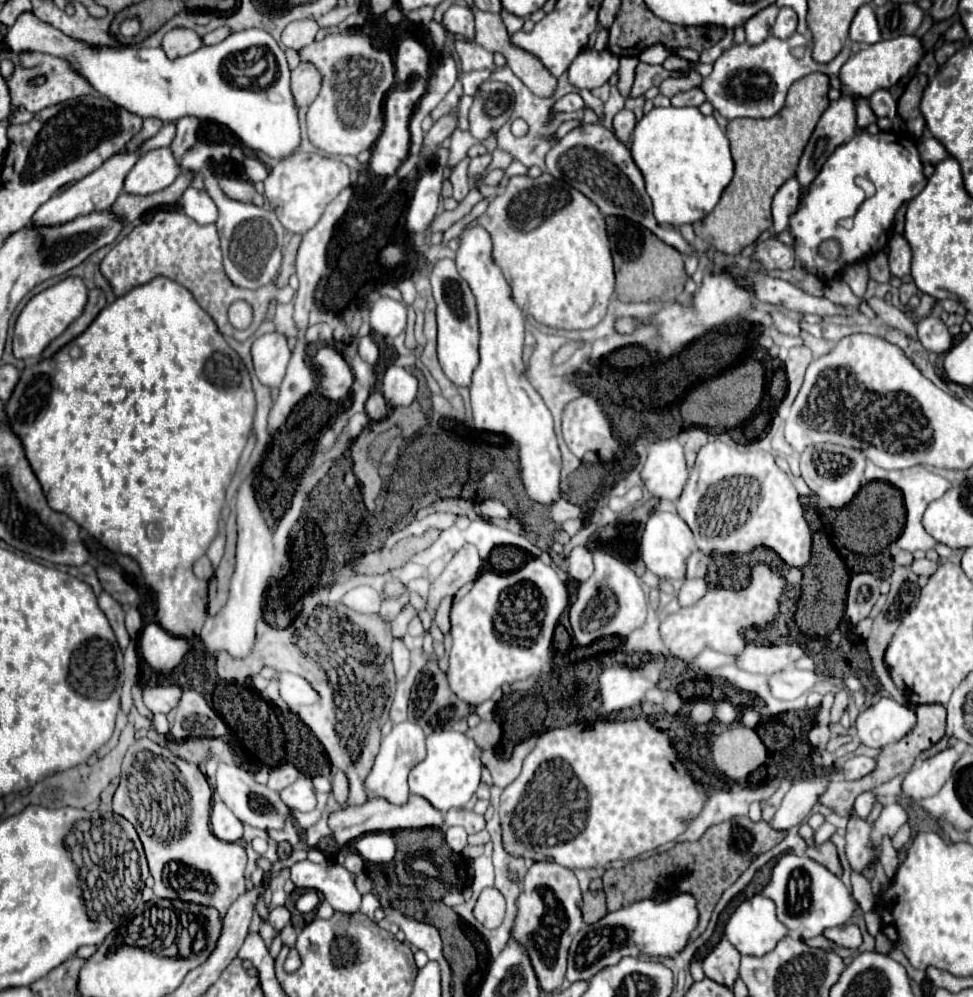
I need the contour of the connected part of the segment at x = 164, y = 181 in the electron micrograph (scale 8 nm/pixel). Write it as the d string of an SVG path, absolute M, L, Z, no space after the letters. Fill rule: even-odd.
M170 147L148 151L148 155L140 157L128 173L128 179L124 181L124 191L134 195L156 193L172 185L180 171L180 161L172 155Z

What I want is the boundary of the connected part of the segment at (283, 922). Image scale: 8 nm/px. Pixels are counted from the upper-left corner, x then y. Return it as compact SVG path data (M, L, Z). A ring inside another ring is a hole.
M276 907L276 909L270 911L270 919L268 921L276 931L282 931L290 923L290 911L286 907Z

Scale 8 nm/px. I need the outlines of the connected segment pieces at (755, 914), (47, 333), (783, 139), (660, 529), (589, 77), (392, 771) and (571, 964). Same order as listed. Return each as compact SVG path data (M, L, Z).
M754 895L732 913L726 923L724 935L742 955L766 955L788 935L788 927L776 917L776 905L772 903L772 899L764 895Z
M66 277L60 283L44 289L42 293L34 295L22 313L16 319L14 325L14 337L12 337L12 353L16 359L40 359L42 351L58 337L64 333L64 329L80 317L84 305L86 305L86 285L80 277Z
M810 73L790 87L780 115L774 115L772 119L732 119L728 123L726 135L730 141L736 173L714 211L694 225L698 239L718 249L720 253L734 257L740 255L746 245L754 243L762 231L772 227L772 197L788 179L794 177L800 153L804 151L820 115L830 105L828 89L828 75Z
M660 511L652 513L652 517L646 523L642 541L640 541L640 557L652 573L656 573L658 577L666 577L666 579L684 579L686 559L692 555L694 549L696 549L694 535L680 515L660 513Z
M584 49L570 65L568 79L578 89L602 87L618 71L618 57L608 51Z
M404 721L392 727L392 731L382 737L380 751L376 755L374 767L370 775L366 777L366 793L368 797L380 797L386 799L392 805L406 805L410 791L408 791L408 773L426 757L426 747L424 747L424 731L420 725L412 721Z
M678 893L672 895L668 899L640 899L634 901L632 905L626 905L614 913L608 913L606 917L602 917L600 921L592 923L592 925L584 925L572 945L570 945L570 955L568 955L568 973L566 979L568 981L590 981L598 971L602 971L604 967L616 965L622 957L638 957L642 953L646 953L648 957L676 957L690 941L690 933L698 927L698 903L694 899L692 893Z

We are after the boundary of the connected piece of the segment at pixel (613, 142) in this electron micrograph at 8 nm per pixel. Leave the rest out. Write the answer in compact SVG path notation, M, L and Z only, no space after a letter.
M580 125L572 129L566 137L562 137L546 155L546 169L552 177L572 185L590 201L594 201L604 215L616 215L632 219L654 235L658 235L664 243L676 247L680 253L690 253L694 247L688 245L680 231L670 225L660 225L652 215L652 201L644 189L644 177L636 167L628 147L616 139L612 131L604 125Z

